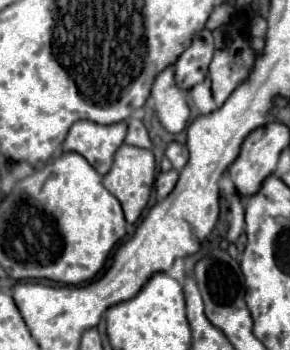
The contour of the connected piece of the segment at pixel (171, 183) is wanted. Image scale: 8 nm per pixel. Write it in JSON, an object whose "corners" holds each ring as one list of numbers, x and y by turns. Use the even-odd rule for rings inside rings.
{"corners":[[177,170,161,172,161,174,157,176,157,180,155,180,155,190,157,190,157,198,159,198,159,200,161,200,161,198,165,198,165,196,175,188,177,178,179,178]]}

